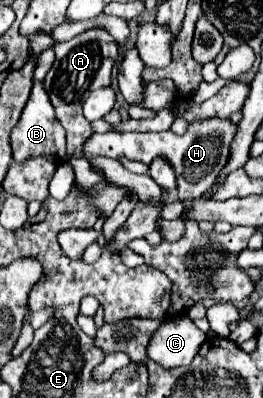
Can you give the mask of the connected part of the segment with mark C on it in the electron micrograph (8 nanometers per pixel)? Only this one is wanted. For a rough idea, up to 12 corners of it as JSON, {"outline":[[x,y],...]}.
{"outline":[[166,317],[148,343],[162,367],[190,365],[206,335]]}

